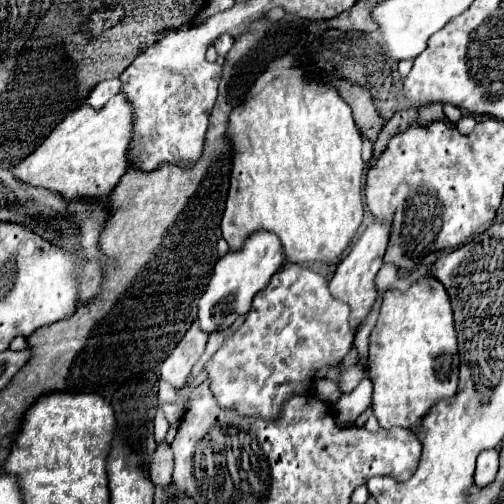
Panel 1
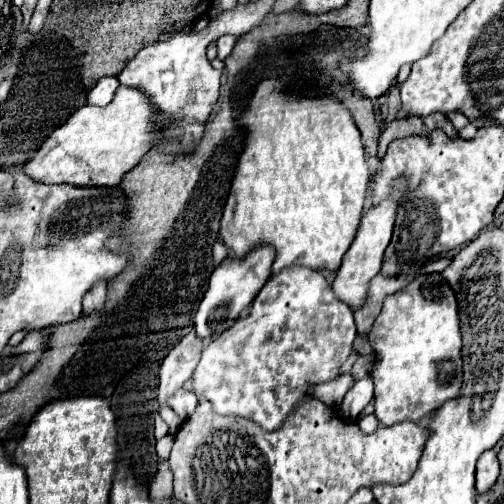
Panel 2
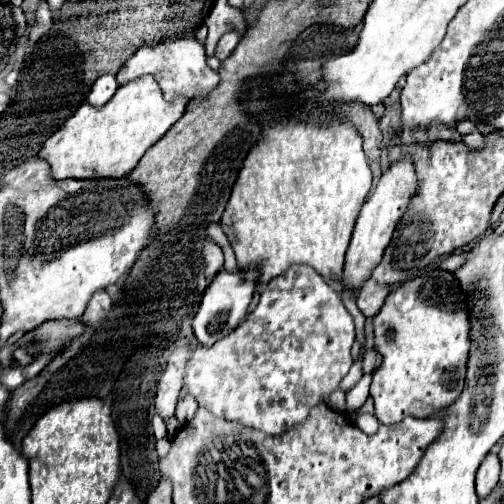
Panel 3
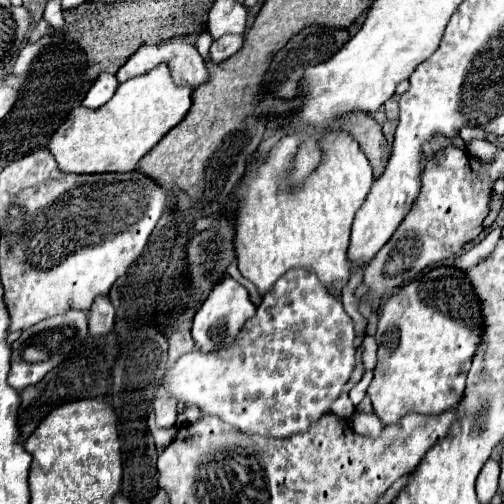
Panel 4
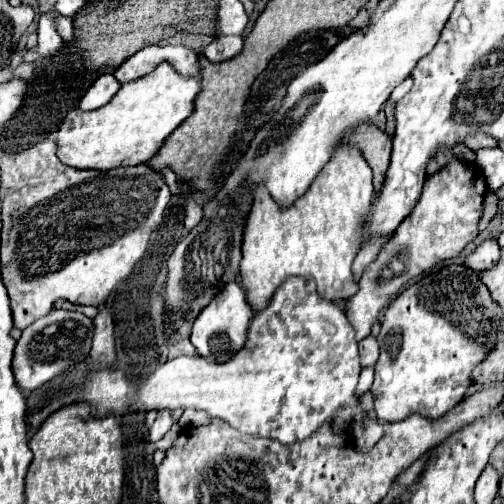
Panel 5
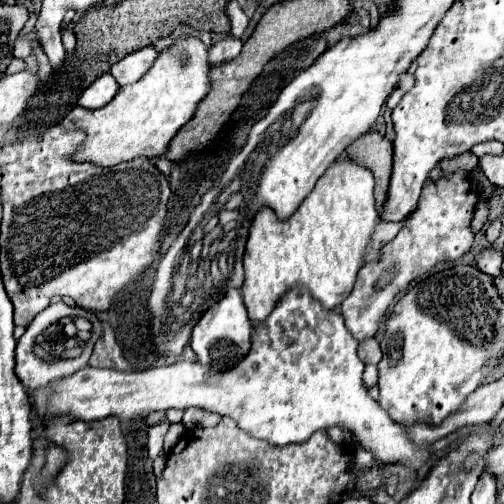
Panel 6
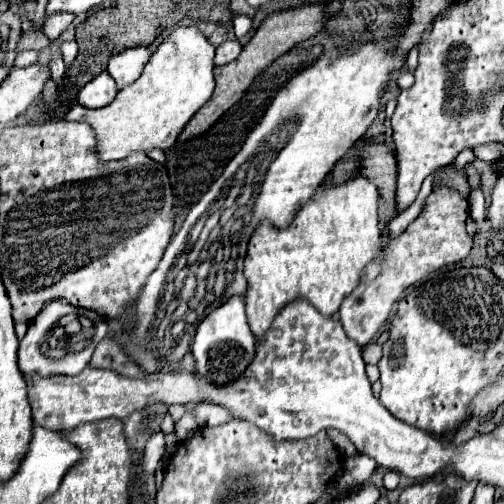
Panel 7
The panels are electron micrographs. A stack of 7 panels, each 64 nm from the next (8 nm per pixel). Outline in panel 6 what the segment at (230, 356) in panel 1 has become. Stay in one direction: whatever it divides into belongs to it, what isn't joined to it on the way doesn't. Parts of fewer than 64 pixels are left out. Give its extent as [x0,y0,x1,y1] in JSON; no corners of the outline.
[32,288,430,472]

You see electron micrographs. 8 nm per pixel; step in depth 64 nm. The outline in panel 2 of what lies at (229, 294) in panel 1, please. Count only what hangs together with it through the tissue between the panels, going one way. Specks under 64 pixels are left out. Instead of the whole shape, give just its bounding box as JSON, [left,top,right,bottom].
[194,244,276,336]

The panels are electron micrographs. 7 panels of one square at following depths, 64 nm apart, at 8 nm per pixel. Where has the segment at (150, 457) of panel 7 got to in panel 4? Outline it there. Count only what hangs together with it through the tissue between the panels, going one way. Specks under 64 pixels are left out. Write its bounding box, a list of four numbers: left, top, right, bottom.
[154,392,176,426]

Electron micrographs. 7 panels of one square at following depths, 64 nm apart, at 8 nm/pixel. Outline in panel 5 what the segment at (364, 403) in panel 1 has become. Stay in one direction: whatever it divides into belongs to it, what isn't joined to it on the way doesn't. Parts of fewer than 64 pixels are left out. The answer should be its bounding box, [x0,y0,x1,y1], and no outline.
[356,368,374,396]

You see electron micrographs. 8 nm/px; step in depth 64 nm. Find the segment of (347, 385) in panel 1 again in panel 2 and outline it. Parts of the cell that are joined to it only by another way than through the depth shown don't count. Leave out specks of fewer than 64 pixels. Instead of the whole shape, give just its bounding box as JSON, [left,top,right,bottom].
[350,354,374,380]

